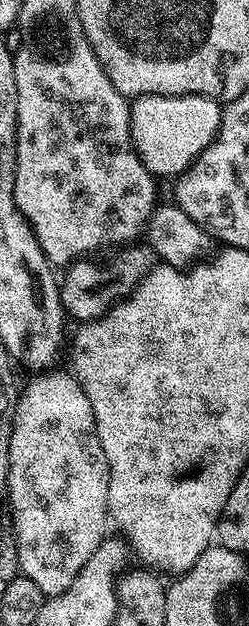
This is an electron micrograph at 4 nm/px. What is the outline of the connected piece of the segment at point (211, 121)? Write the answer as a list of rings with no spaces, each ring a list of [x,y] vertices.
[[[138,96],[129,109],[134,147],[154,177],[182,176],[217,137],[217,132],[221,129],[222,113],[222,105],[210,96]]]

